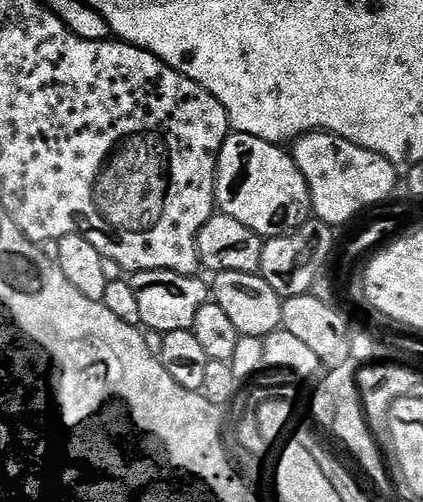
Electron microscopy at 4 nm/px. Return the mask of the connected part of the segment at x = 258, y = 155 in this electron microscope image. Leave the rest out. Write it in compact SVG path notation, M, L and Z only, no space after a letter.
M228 133L219 153L215 173L215 200L218 209L233 220L245 224L260 239L293 233L308 221L312 213L309 188L305 176L297 168L294 157L282 145L266 142L257 136Z

